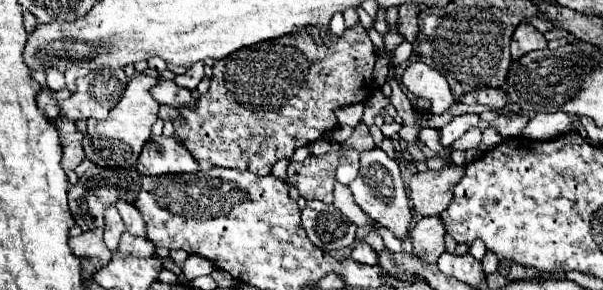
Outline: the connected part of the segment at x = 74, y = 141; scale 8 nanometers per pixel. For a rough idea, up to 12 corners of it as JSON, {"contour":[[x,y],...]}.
{"contour":[[66,118],[54,120],[62,144],[62,168],[84,160],[82,134]]}

